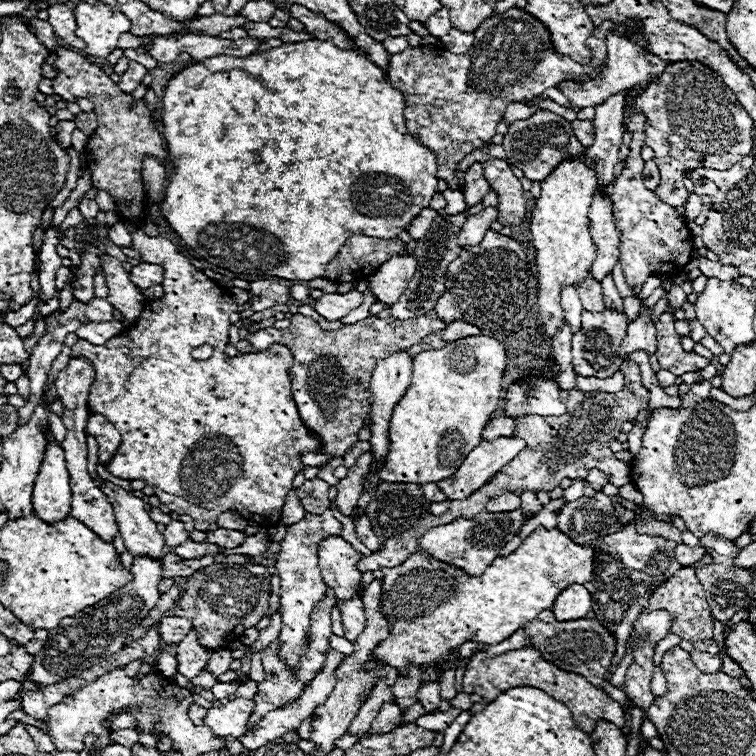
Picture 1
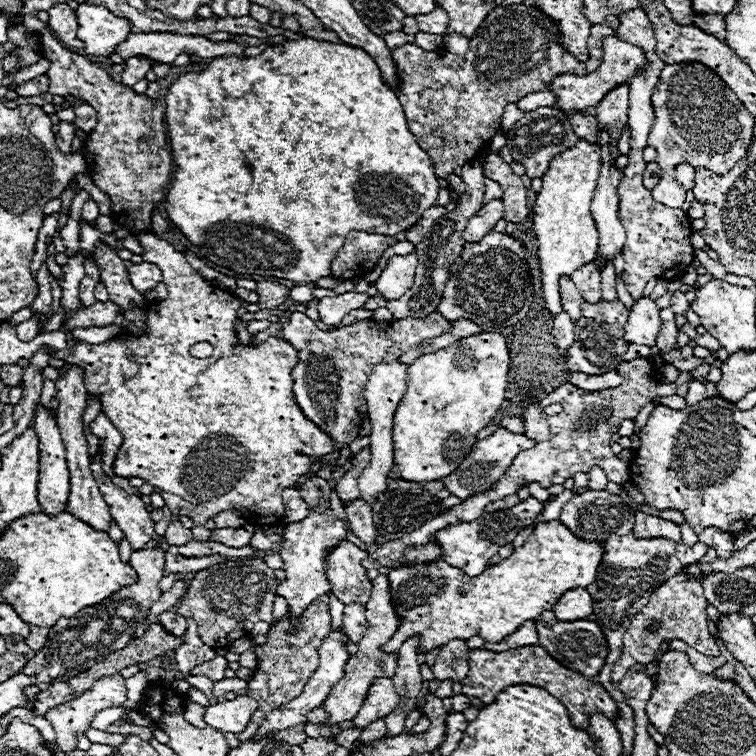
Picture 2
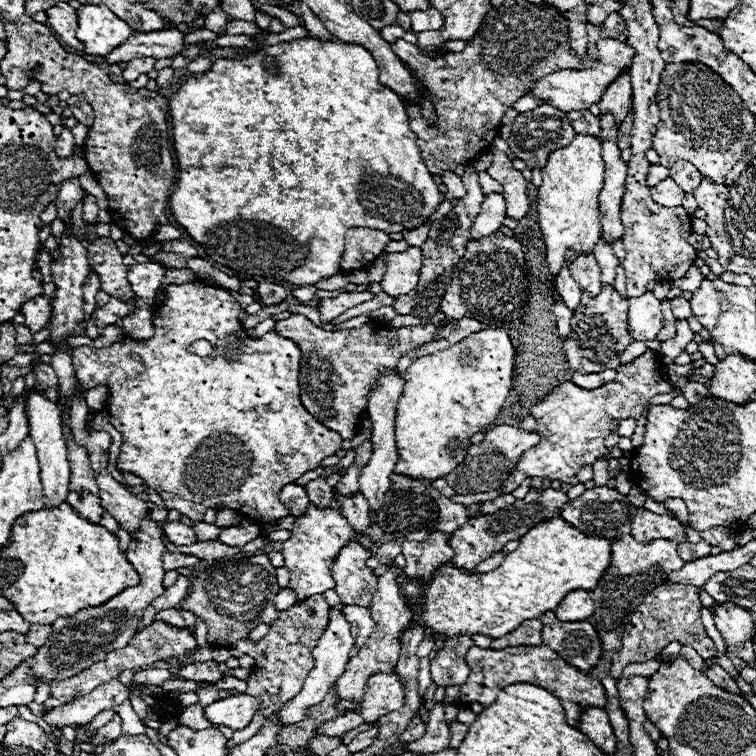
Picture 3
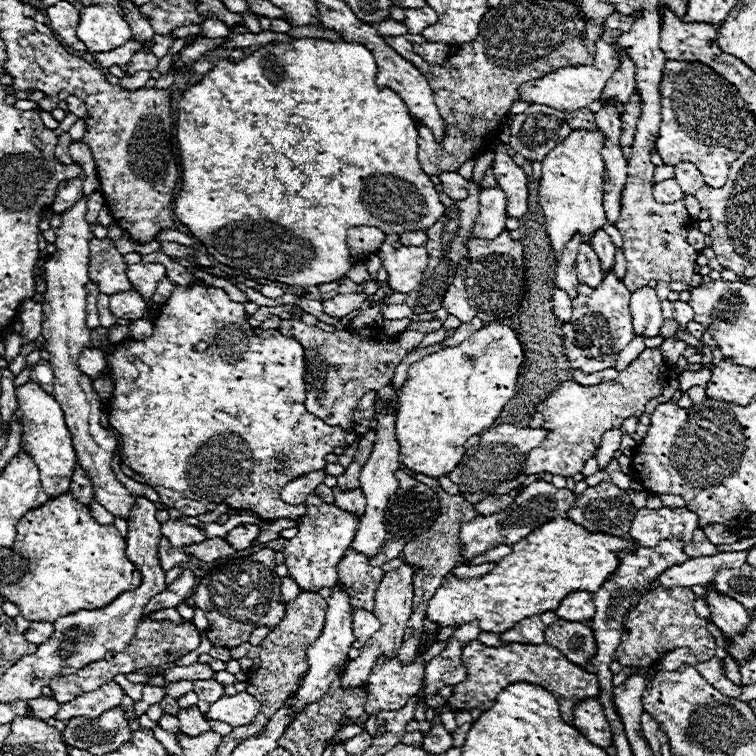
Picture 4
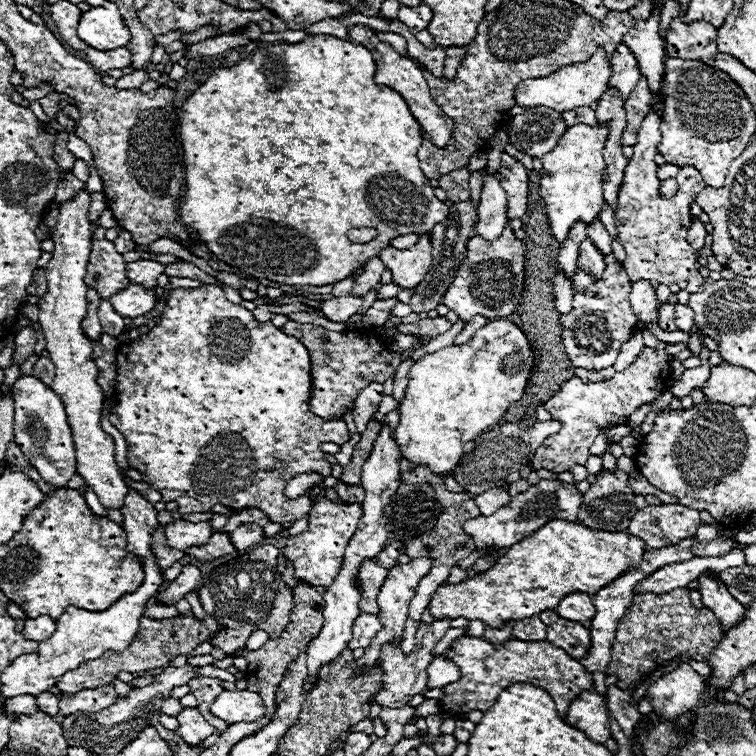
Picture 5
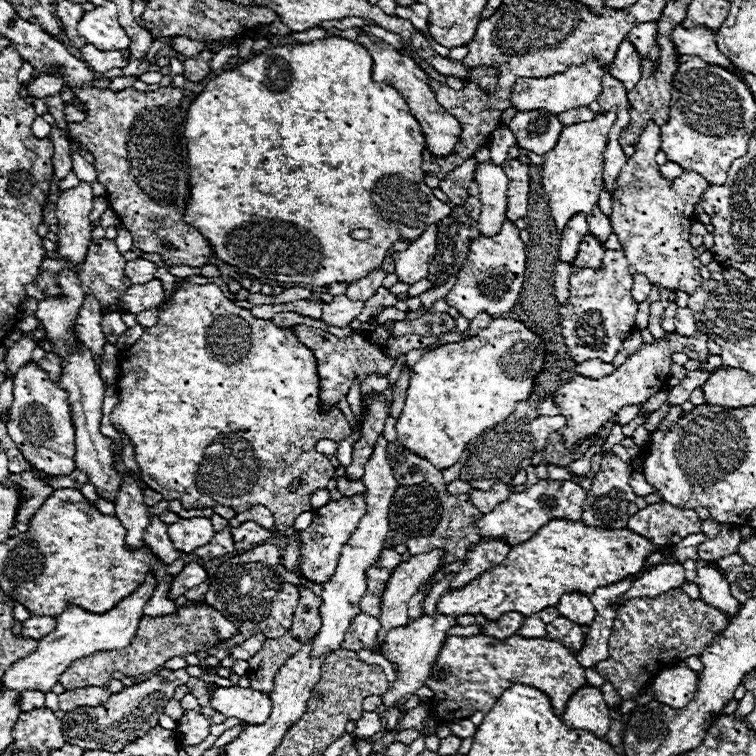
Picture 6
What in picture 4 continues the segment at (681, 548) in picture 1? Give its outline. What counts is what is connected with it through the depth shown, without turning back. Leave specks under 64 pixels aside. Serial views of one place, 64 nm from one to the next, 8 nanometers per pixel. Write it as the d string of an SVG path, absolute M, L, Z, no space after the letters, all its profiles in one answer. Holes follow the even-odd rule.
M704 540L704 542L690 542L684 546L684 552L688 552L688 556L696 558L696 556L714 556L718 554L716 550L716 544Z

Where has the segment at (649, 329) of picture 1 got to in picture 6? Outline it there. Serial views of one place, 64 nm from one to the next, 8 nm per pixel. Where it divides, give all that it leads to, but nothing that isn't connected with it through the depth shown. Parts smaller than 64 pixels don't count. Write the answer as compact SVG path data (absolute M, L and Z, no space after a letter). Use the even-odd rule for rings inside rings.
M636 274L634 276L634 284L632 284L632 296L634 296L634 300L640 304L650 294L650 290L652 290L650 280L644 274Z

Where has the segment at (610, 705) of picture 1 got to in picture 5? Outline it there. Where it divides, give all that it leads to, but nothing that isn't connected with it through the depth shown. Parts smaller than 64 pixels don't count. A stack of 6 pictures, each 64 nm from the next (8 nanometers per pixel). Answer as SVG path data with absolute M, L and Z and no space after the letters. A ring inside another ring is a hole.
M462 636L456 638L450 648L444 652L448 662L454 662L460 668L460 678L452 684L442 686L444 694L438 700L442 716L446 718L462 718L472 710L490 710L502 690L510 684L532 684L546 690L556 702L556 712L564 718L570 702L584 690L594 690L592 674L586 668L568 656L562 648L552 642L524 642L524 640L508 640L504 644L492 644L484 638Z

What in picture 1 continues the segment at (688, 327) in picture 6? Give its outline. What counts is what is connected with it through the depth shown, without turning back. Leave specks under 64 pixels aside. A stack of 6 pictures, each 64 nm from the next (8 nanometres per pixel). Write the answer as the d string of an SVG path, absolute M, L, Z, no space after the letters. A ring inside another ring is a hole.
M672 286L668 300L670 300L670 306L672 306L674 310L678 310L678 308L682 308L682 304L686 302L686 292L682 292L680 286Z

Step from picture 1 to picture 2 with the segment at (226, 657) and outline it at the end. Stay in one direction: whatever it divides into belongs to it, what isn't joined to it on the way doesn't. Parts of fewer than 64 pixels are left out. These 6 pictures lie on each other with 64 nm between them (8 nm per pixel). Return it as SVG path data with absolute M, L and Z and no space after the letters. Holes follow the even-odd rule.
M216 650L216 658L204 662L204 664L198 664L190 670L192 676L206 676L210 678L212 682L216 680L222 680L224 678L224 670L228 668L228 662L226 662L226 656L222 656L220 650Z

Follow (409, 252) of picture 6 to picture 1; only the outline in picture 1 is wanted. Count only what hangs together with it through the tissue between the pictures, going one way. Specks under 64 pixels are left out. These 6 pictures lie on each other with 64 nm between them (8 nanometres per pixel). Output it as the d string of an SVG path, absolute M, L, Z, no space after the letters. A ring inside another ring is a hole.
M394 256L388 262L384 262L372 278L368 278L368 286L380 302L394 304L404 294L408 282L414 276L414 270L414 256Z

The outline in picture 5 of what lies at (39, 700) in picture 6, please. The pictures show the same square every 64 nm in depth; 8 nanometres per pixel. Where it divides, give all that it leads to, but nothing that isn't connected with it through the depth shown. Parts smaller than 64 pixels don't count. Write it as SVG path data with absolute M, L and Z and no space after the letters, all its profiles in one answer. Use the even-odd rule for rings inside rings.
M14 696L14 698L8 698L4 702L4 710L8 714L28 714L28 712L36 712L38 710L38 704L36 704L36 696Z

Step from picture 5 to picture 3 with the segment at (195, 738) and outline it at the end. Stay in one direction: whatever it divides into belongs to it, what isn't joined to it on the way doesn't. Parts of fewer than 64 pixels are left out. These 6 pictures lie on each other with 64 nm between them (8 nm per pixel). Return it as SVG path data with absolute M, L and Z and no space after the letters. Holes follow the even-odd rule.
M194 704L194 706L188 706L188 708L182 708L178 712L178 722L190 730L206 730L210 728L212 724L204 718L204 708L200 704Z

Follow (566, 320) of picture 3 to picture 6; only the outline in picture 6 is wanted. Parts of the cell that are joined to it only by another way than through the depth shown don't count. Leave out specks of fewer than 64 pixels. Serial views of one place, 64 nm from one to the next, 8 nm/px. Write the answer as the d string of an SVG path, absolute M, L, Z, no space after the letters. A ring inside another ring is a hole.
M556 262L556 268L554 268L554 294L556 294L556 300L558 304L564 304L566 298L568 298L568 280L570 280L570 272L572 272L572 264L568 262Z

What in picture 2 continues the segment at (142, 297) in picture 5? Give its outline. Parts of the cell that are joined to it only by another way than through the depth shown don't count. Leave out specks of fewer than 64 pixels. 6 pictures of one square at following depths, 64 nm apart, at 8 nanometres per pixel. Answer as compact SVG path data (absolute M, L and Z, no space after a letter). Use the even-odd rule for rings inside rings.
M96 302L92 304L92 308L80 308L80 312L76 312L76 316L72 316L66 322L66 330L74 330L74 328L102 328L108 324L114 324L116 316L122 312L122 308L118 304L112 302Z

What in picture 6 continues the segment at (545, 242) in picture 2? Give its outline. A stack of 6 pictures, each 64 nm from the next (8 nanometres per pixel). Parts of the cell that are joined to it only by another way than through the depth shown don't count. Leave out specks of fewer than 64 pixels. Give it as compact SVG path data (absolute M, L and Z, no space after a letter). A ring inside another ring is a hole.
M610 108L608 112L598 112L592 122L564 126L558 144L552 148L552 152L544 154L542 186L550 198L552 218L558 230L562 230L568 218L572 218L576 212L584 212L588 216L594 204L598 202L598 196L602 192L602 164L604 164L602 156L614 122L616 122L616 108Z

